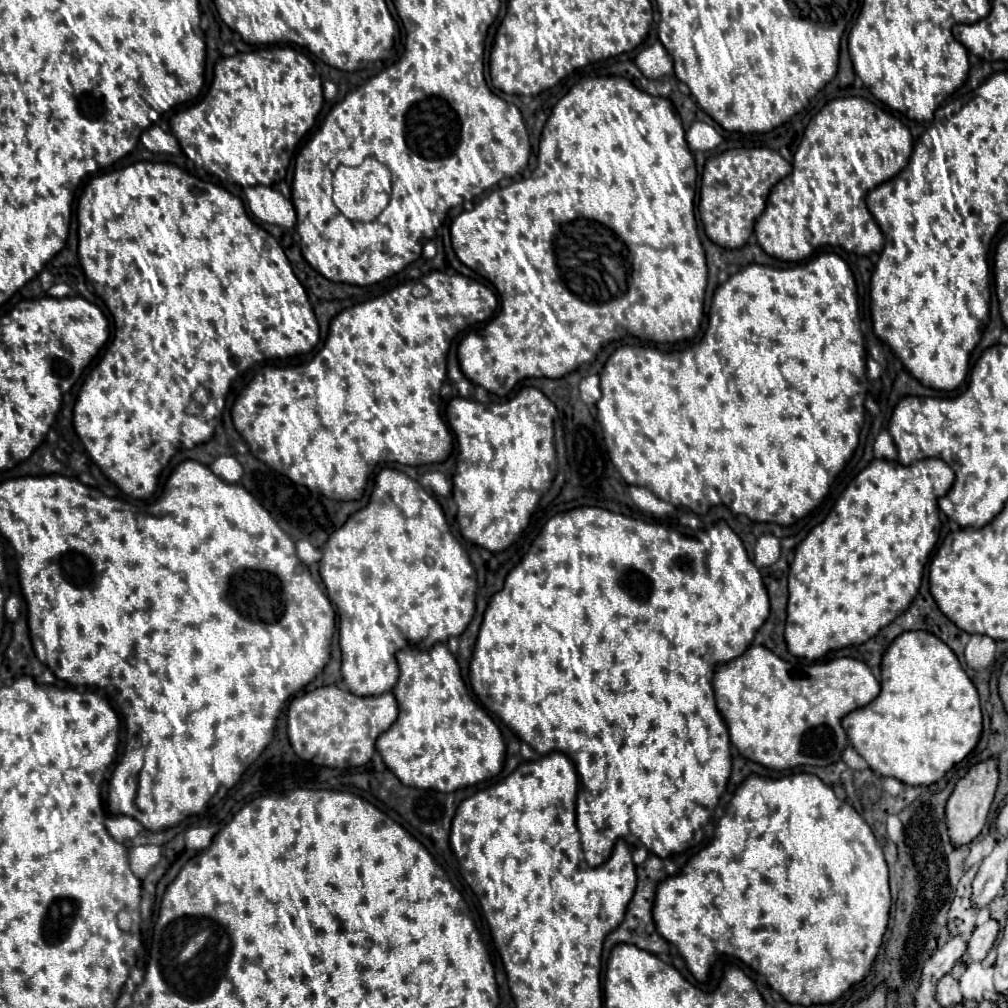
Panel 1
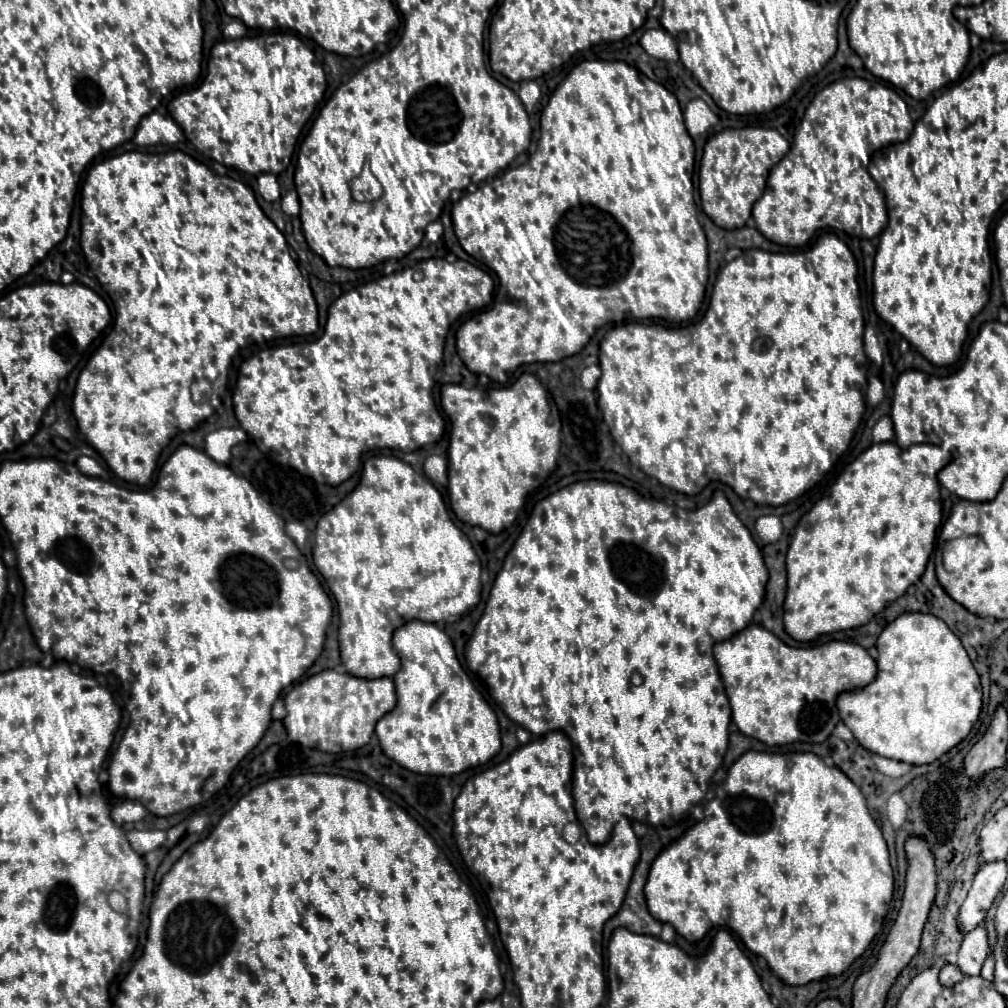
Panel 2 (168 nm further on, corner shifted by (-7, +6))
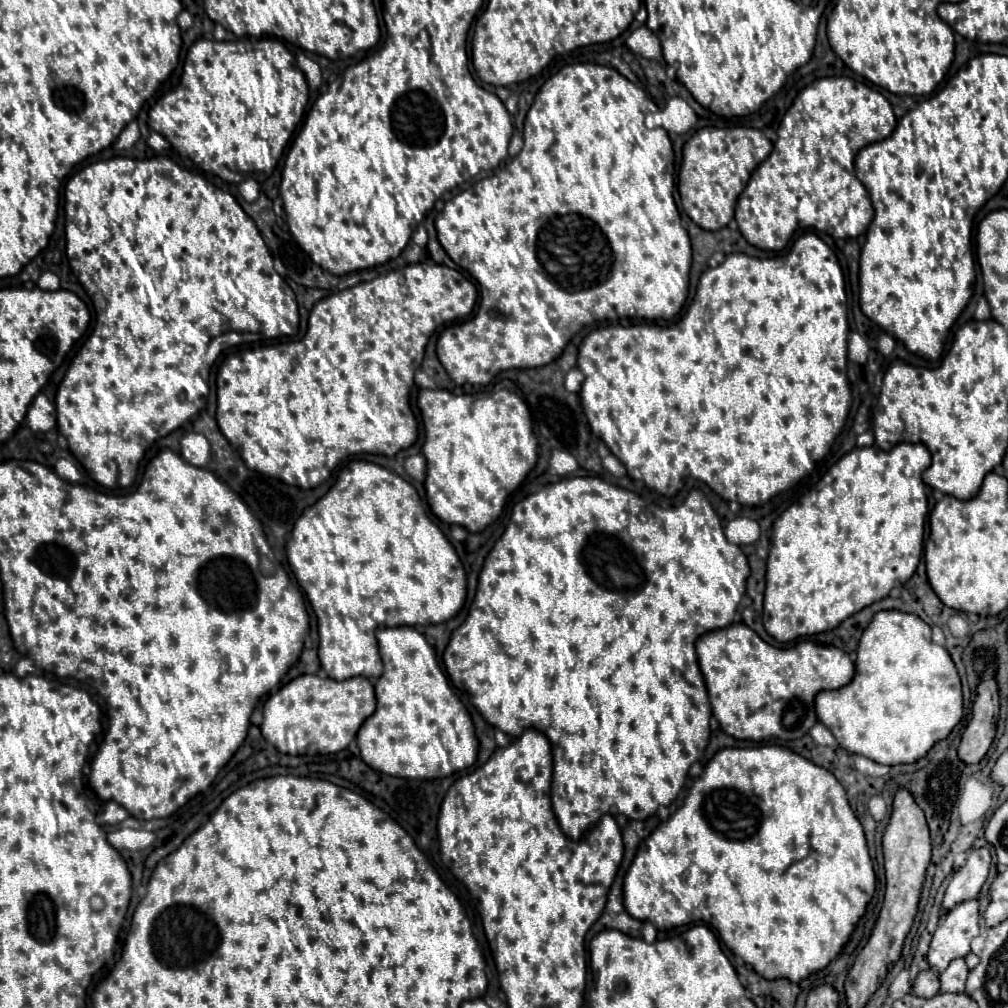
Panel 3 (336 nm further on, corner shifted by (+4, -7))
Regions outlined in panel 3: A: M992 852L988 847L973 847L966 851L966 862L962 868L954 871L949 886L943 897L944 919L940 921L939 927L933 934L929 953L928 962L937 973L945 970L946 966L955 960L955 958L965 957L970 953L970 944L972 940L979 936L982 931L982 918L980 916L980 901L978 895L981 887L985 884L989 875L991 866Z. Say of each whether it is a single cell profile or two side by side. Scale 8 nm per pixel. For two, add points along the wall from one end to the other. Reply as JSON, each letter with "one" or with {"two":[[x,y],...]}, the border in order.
{"A":{"two":[[977,897],[963,899],[945,912]]}}

